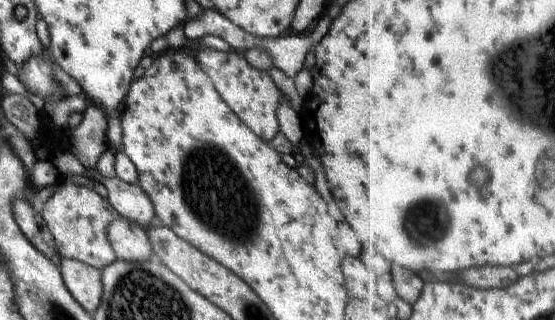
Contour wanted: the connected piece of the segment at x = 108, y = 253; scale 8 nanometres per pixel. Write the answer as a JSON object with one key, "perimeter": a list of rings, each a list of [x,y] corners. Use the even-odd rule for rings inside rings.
{"perimeter":[[[67,178],[59,179],[55,184],[52,197],[43,204],[39,214],[45,220],[47,228],[55,241],[57,252],[63,259],[81,261],[101,271],[117,260],[113,246],[107,238],[107,226],[119,218],[111,203],[101,197],[95,189],[73,184]]]}

